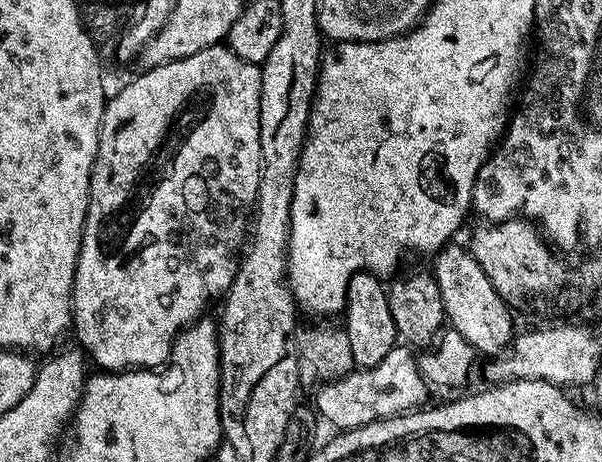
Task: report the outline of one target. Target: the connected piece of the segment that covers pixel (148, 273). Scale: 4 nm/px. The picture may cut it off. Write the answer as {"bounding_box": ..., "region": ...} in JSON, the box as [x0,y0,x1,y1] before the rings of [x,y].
{"bounding_box":[70,43,262,371],"region":[[[219,43],[208,47],[204,51],[196,51],[196,55],[188,55],[184,59],[176,59],[164,63],[155,69],[147,69],[139,72],[135,81],[130,81],[118,94],[111,96],[106,103],[106,110],[102,112],[102,128],[98,130],[98,154],[94,160],[94,168],[90,170],[90,202],[86,212],[86,222],[82,228],[82,246],[74,272],[74,290],[70,296],[70,307],[72,310],[72,333],[78,336],[77,344],[82,347],[85,356],[91,362],[98,364],[97,368],[102,371],[125,371],[127,369],[158,369],[170,360],[170,349],[174,346],[174,338],[186,328],[193,325],[195,321],[203,316],[206,309],[206,296],[221,298],[234,281],[238,273],[238,262],[240,254],[244,249],[244,242],[248,237],[248,222],[252,217],[252,210],[255,208],[258,199],[258,188],[262,178],[262,156],[260,155],[260,83],[262,82],[262,71],[259,66],[240,59],[225,44]]]}

